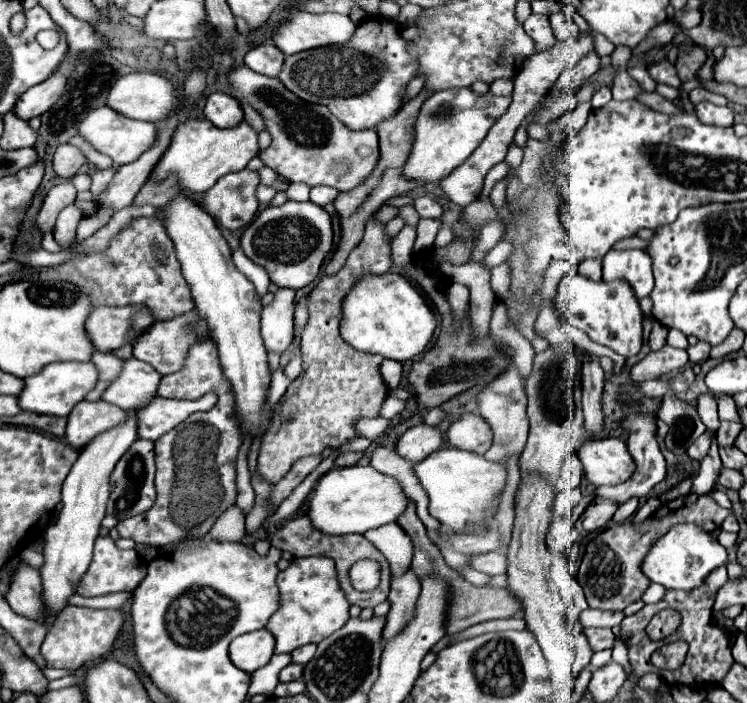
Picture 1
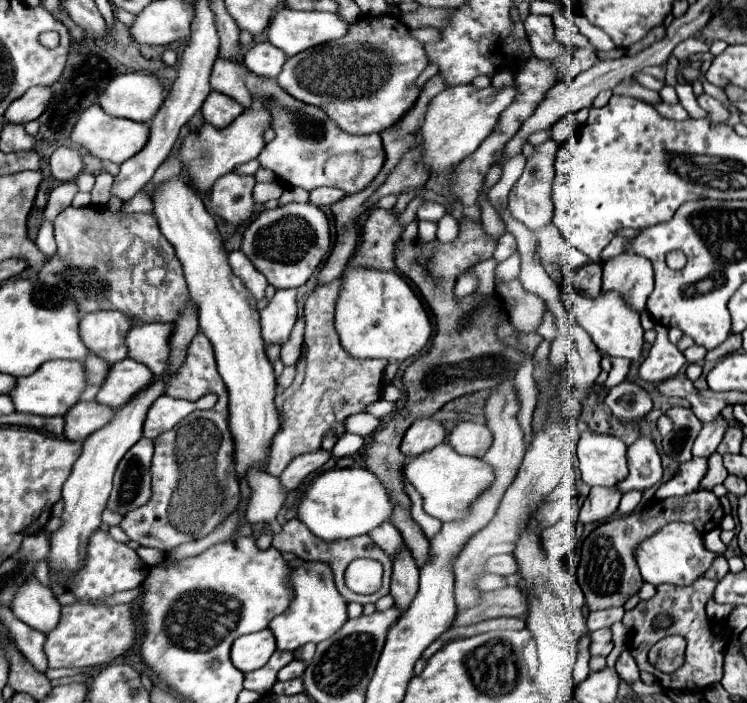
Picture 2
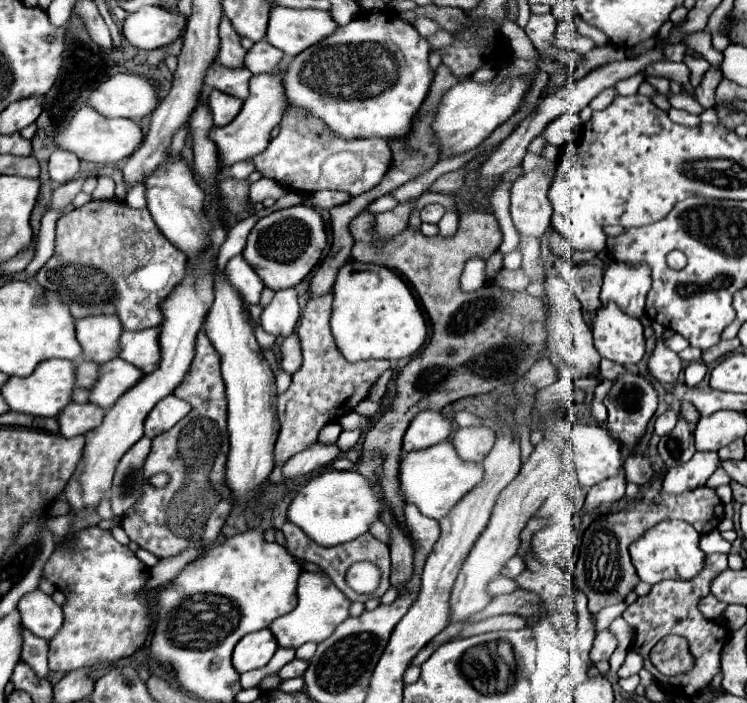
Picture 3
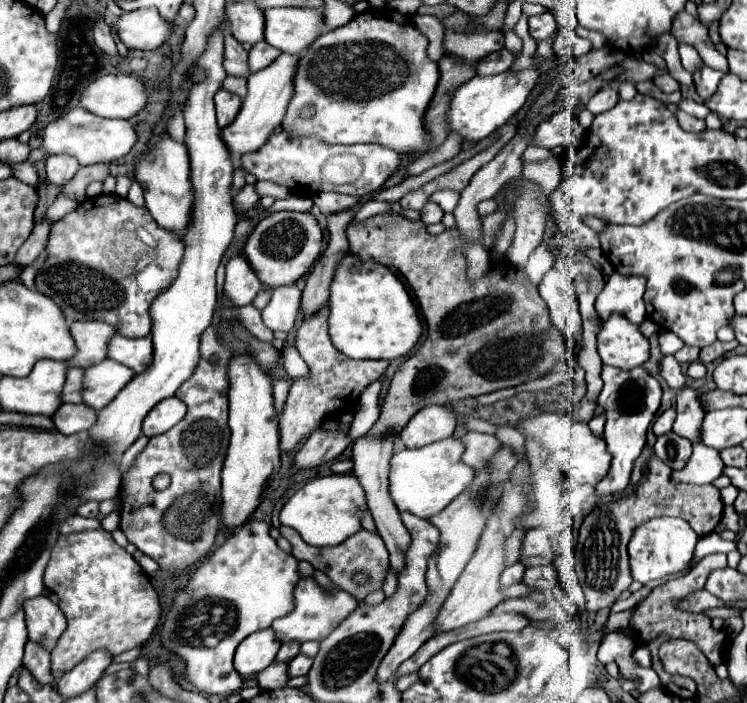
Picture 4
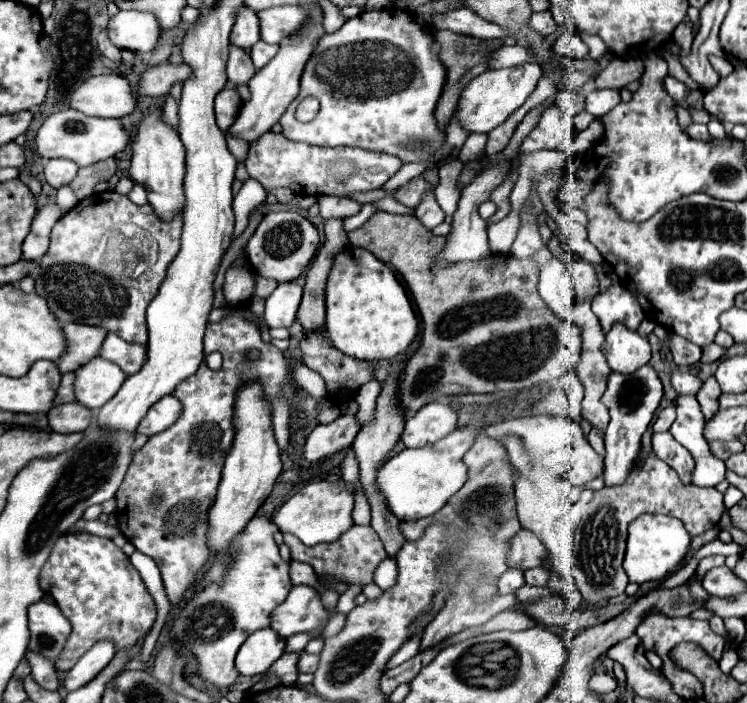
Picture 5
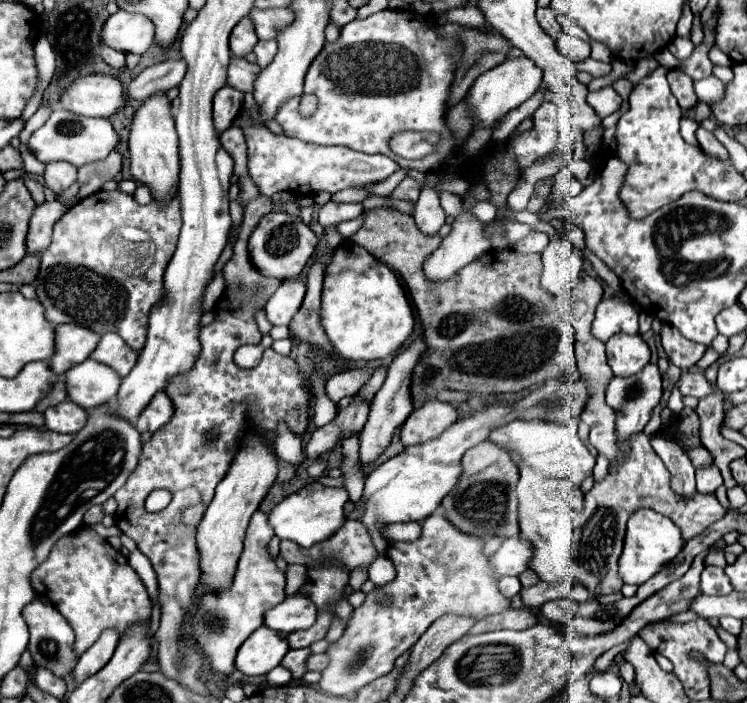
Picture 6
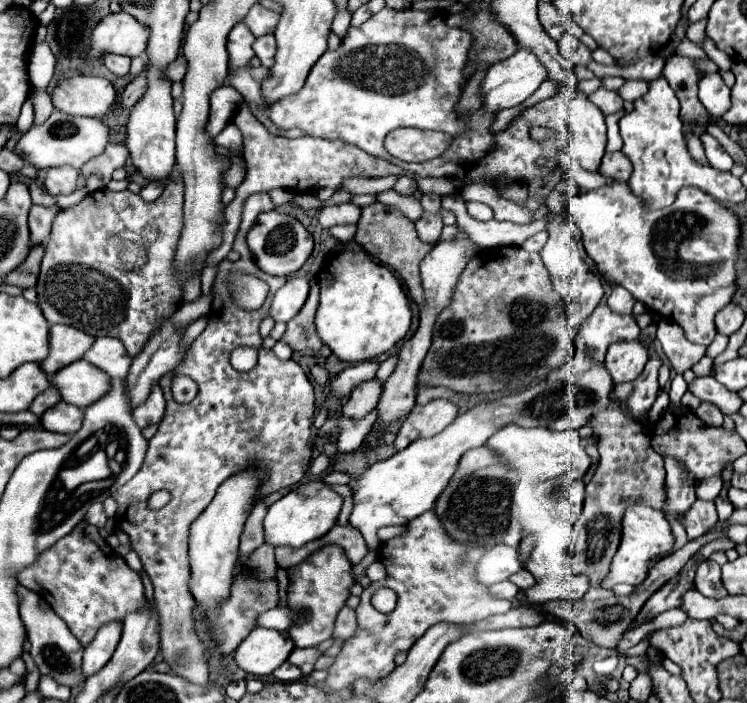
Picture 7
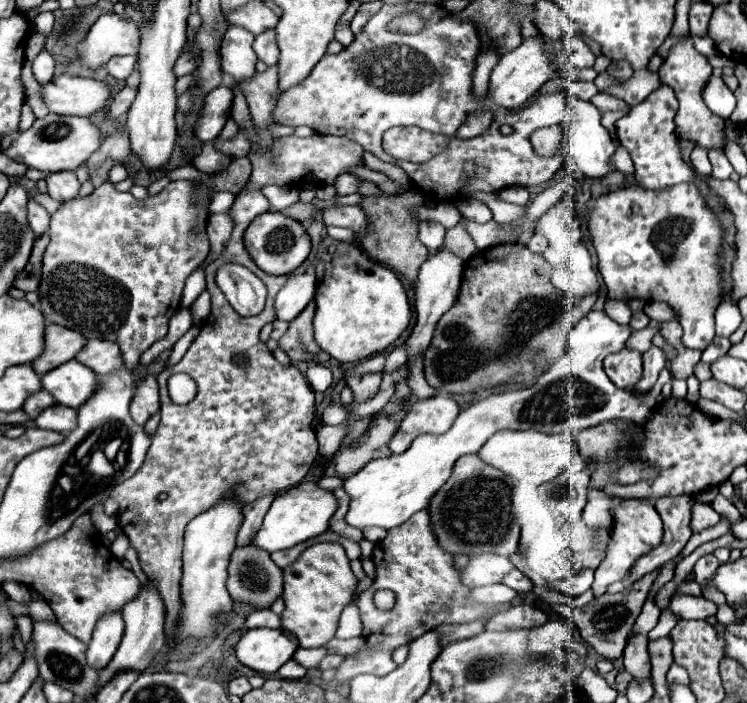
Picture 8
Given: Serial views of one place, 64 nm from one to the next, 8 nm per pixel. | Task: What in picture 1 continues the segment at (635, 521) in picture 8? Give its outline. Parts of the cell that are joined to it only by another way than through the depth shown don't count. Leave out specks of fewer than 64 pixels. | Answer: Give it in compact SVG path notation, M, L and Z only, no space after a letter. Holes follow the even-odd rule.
M682 524L672 528L666 536L662 536L648 556L644 558L642 572L652 580L672 590L694 590L698 588L704 578L720 566L728 564L726 548L718 542L712 532L706 532L702 526L696 524Z

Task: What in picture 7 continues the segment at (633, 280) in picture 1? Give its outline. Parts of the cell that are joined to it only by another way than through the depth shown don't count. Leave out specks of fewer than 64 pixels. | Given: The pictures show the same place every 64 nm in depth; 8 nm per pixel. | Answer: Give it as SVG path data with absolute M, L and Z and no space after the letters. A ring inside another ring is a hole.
M600 304L592 316L578 328L576 332L576 352L570 362L566 362L560 370L550 372L546 380L540 384L514 392L492 402L482 402L458 416L444 432L428 438L416 440L406 450L396 452L392 458L372 464L360 478L350 482L354 492L354 510L350 516L350 524L356 526L366 538L372 550L380 550L380 541L376 532L382 526L392 524L408 524L416 516L434 508L438 496L448 486L450 478L458 468L458 460L470 448L478 448L486 444L486 440L500 428L508 424L524 424L528 426L548 426L548 428L582 428L588 424L588 416L598 412L600 408L622 408L622 404L610 402L608 394L612 390L612 378L606 368L596 366L592 362L604 362L604 352L612 340L634 340L640 336L640 328L634 316L622 316L610 310L608 304ZM586 350L592 350L592 358L586 356Z

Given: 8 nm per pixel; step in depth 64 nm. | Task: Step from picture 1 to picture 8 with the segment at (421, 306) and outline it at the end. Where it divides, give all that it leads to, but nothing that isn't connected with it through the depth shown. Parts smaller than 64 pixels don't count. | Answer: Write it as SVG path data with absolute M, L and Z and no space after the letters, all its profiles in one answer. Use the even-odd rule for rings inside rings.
M332 244L316 264L314 338L322 350L340 362L360 362L384 352L410 324L406 290L394 270L368 258L360 246Z

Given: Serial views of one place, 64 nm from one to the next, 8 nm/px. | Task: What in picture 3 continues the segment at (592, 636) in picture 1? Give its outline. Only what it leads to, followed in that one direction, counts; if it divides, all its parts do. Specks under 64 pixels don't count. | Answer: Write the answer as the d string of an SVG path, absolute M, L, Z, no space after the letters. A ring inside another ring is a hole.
M600 630L596 632L596 638L594 638L594 646L590 650L590 658L592 662L598 662L598 660L608 660L610 654L614 652L616 648L616 638L610 630Z

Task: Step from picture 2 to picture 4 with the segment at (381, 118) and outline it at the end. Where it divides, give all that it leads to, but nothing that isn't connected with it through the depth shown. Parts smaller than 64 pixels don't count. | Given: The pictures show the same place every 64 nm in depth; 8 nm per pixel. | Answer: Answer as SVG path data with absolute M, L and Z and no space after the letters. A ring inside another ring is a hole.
M396 10L356 14L348 24L322 34L300 56L294 74L294 96L284 118L284 130L290 130L294 136L316 136L330 144L378 142L396 152L400 152L400 148L420 152L420 148L428 144L420 116L424 116L424 108L436 90L436 76L440 76L438 64L428 58L426 48L426 36L414 28L410 18ZM304 106L314 106L314 118L300 116Z

